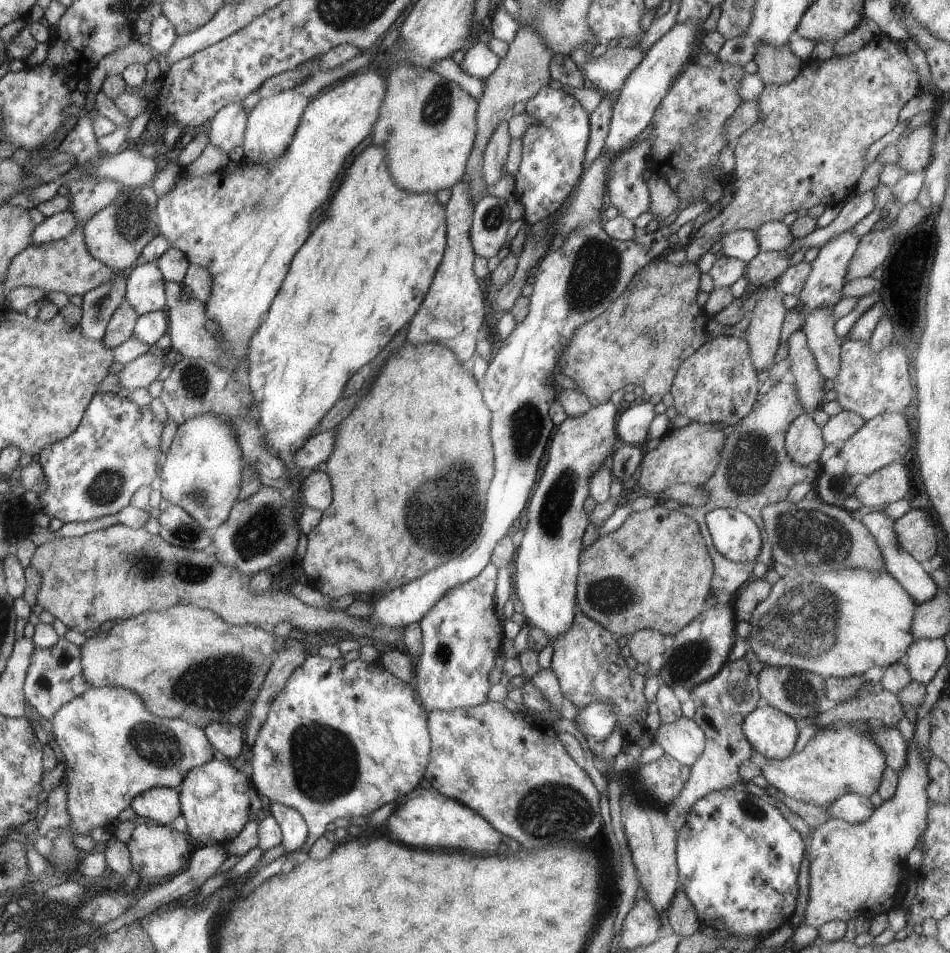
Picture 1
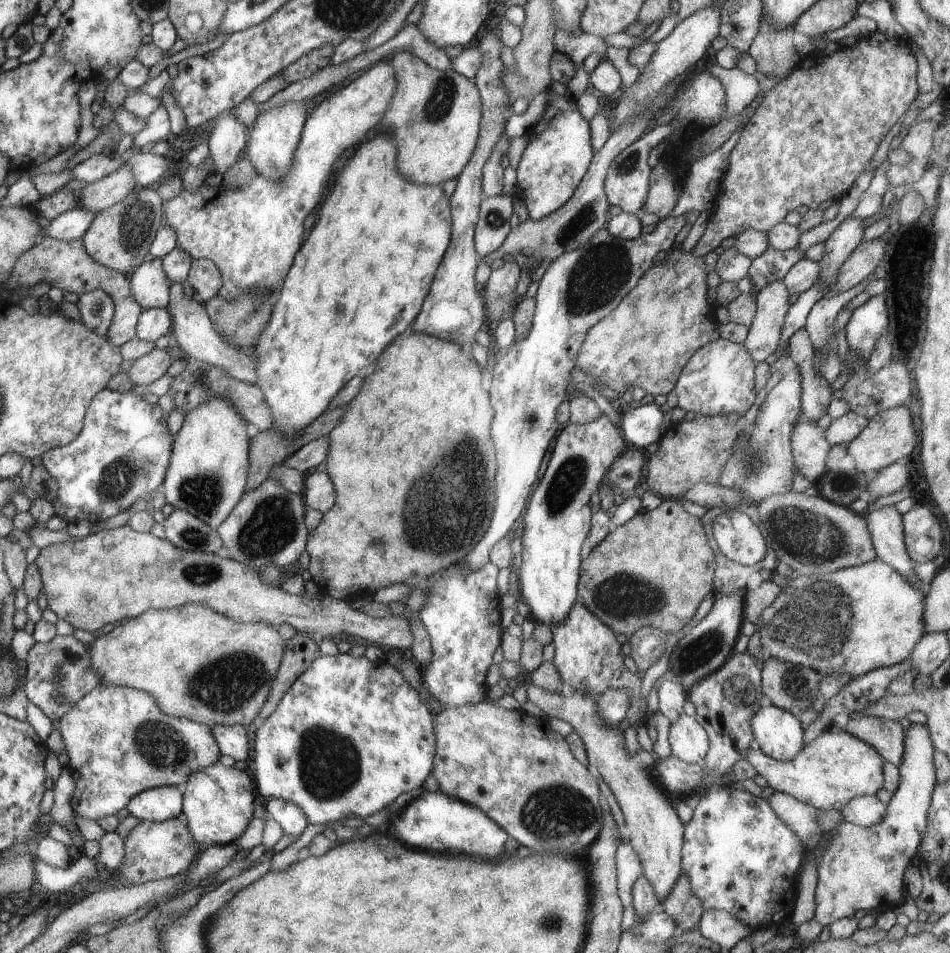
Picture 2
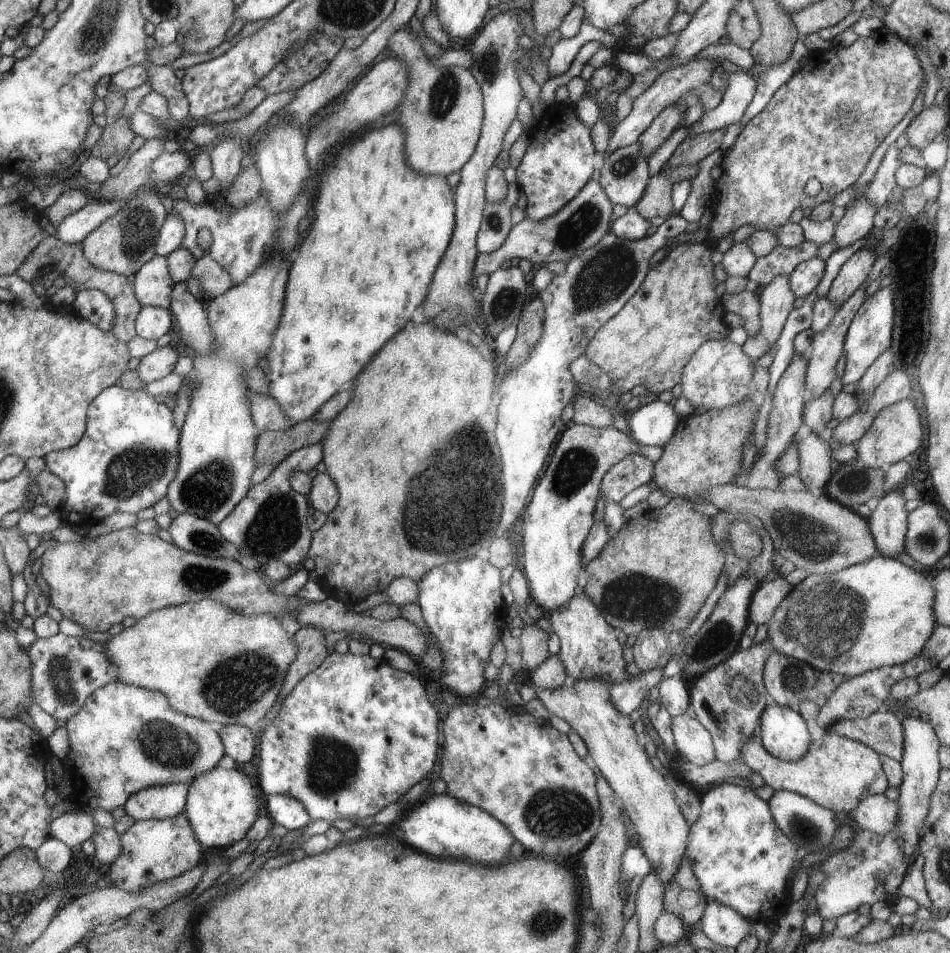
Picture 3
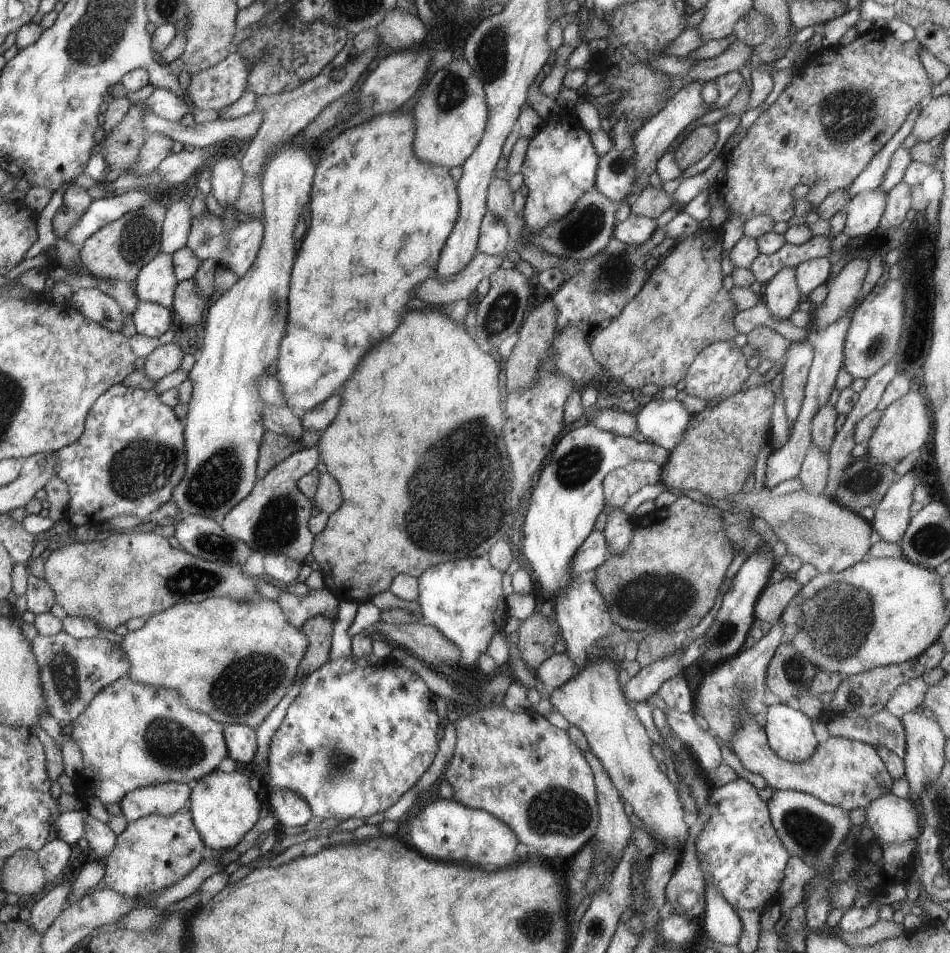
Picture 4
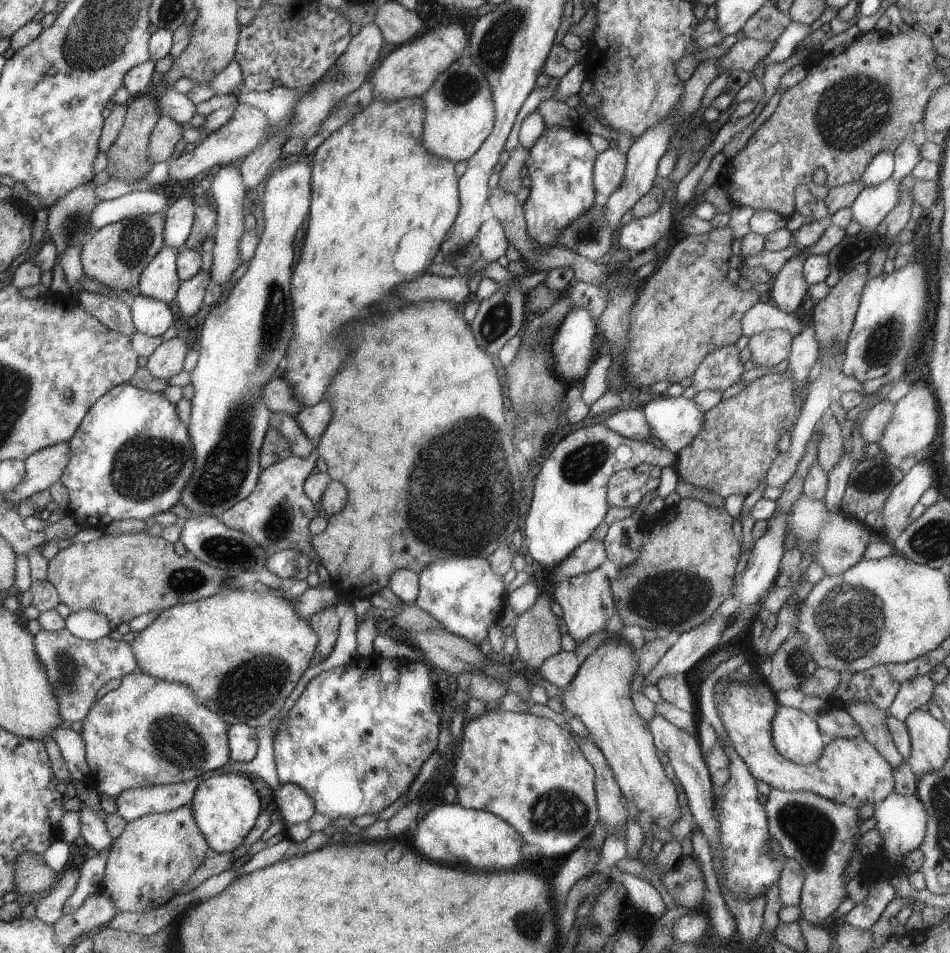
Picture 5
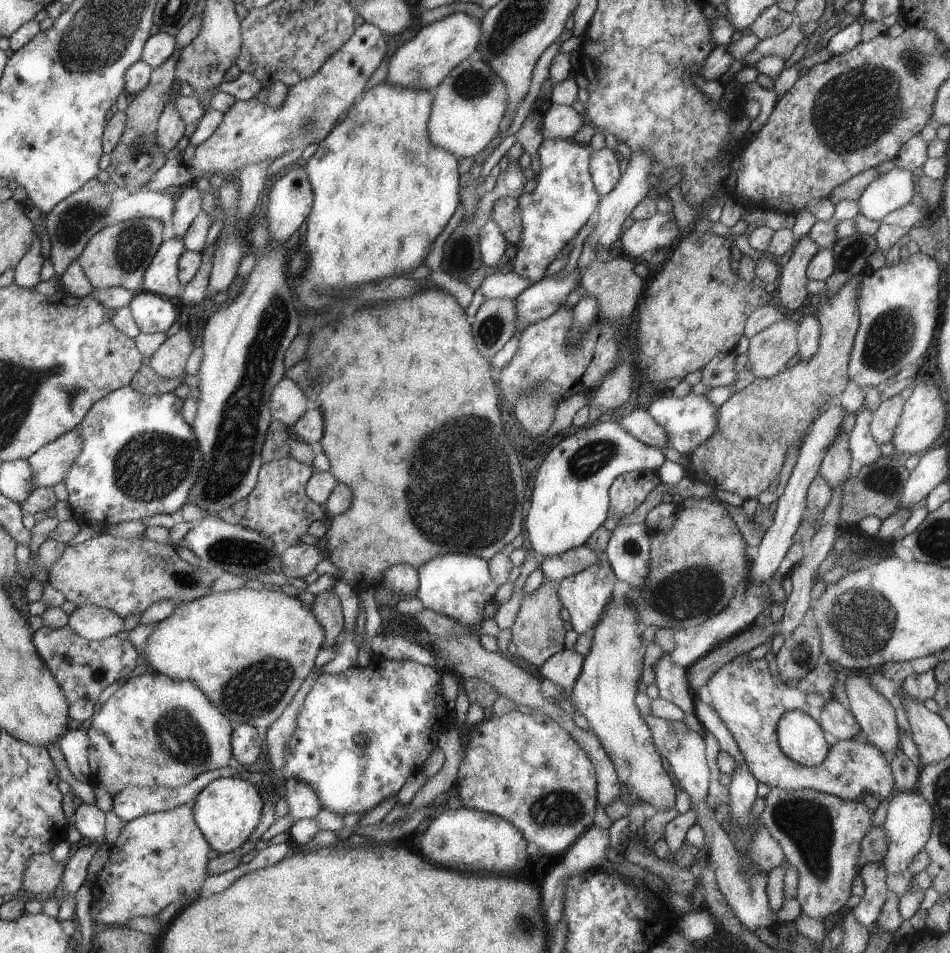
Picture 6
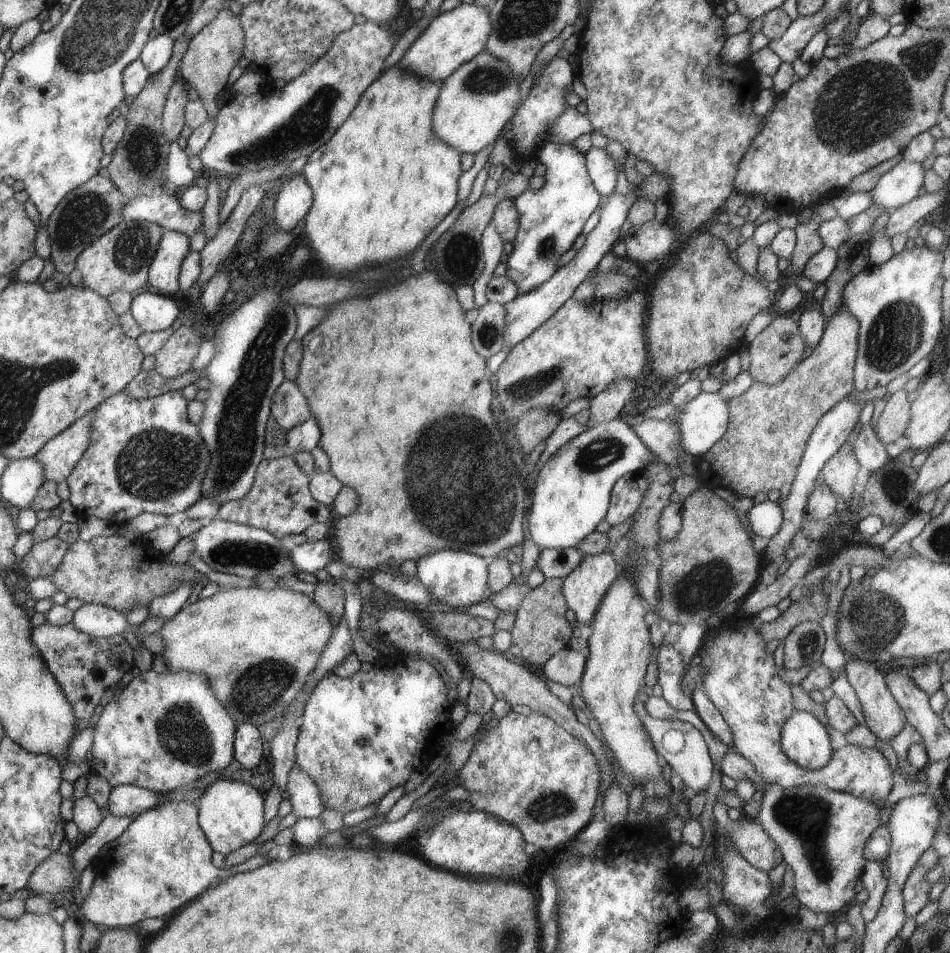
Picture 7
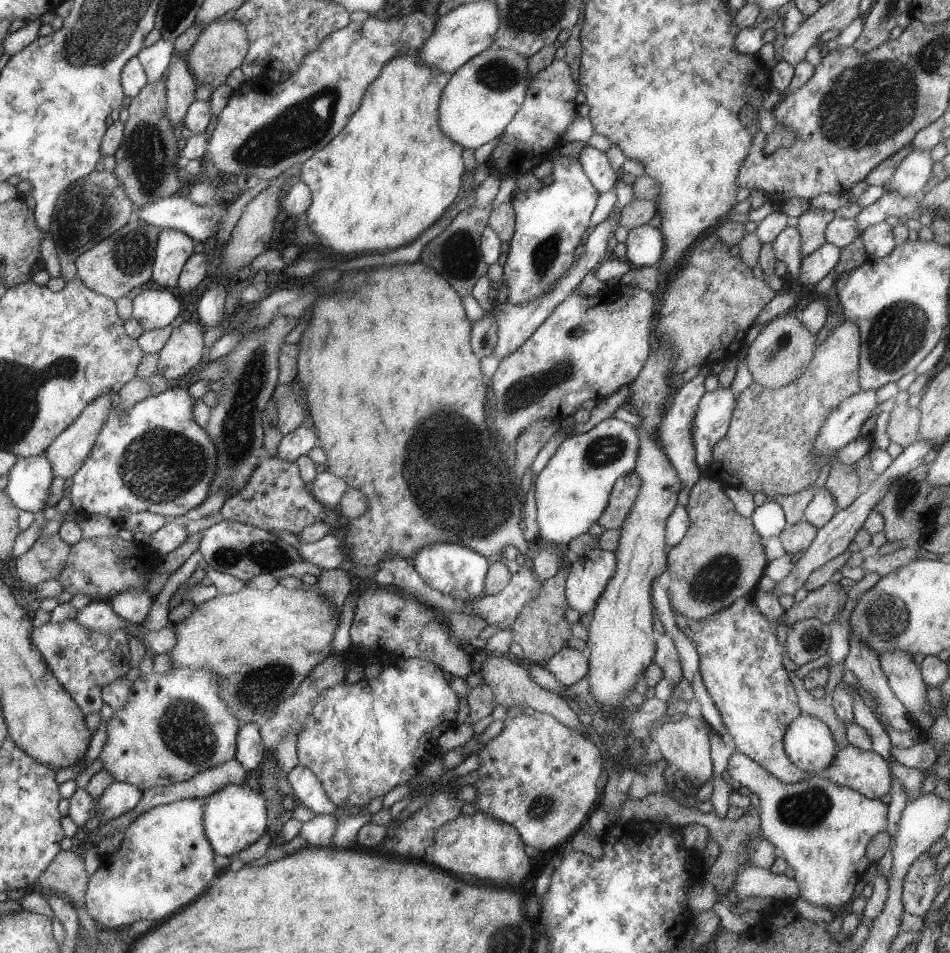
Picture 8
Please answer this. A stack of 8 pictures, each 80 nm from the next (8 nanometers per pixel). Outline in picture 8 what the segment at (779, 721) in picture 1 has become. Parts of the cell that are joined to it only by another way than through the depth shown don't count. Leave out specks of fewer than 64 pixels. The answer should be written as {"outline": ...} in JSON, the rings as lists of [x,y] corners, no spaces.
{"outline":[[[805,713],[788,725],[783,743],[792,764],[809,775],[824,776],[838,750],[830,728]]]}

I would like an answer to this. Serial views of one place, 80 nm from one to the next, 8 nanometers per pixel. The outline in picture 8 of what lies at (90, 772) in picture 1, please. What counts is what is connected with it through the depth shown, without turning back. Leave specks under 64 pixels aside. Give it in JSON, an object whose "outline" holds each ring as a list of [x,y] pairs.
{"outline":[[[173,667],[165,673],[141,674],[133,683],[133,692],[131,693],[127,706],[119,711],[105,711],[108,723],[108,741],[99,755],[102,762],[104,762],[103,769],[105,768],[112,773],[115,781],[133,784],[139,791],[144,792],[144,790],[154,788],[154,786],[168,786],[185,781],[186,779],[196,776],[196,774],[203,770],[214,768],[214,766],[218,766],[230,760],[236,755],[237,735],[241,730],[242,724],[238,716],[234,715],[234,712],[232,712],[226,700],[222,698],[220,686],[219,676],[209,668],[193,669],[190,667]]]}

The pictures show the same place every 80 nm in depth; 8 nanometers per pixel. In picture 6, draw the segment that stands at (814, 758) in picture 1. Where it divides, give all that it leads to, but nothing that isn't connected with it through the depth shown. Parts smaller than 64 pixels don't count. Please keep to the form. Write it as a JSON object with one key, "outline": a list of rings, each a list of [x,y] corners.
{"outline":[[[738,655],[719,668],[704,687],[712,698],[710,704],[732,733],[757,781],[785,791],[817,790],[859,803],[863,802],[866,794],[872,794],[882,802],[894,792],[895,780],[890,759],[878,747],[860,742],[856,738],[841,740],[831,746],[828,756],[818,766],[805,767],[790,760],[782,752],[777,739],[778,721],[787,711],[782,705],[780,686],[780,680],[772,676],[764,657],[749,660],[747,655]]]}

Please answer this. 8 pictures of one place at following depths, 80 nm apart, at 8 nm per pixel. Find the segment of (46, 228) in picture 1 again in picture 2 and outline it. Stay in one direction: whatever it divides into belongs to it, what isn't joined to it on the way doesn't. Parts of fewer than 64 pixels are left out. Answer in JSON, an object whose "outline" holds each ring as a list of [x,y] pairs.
{"outline":[[[84,207],[66,211],[49,222],[46,236],[61,241],[82,240],[96,218],[97,212]]]}

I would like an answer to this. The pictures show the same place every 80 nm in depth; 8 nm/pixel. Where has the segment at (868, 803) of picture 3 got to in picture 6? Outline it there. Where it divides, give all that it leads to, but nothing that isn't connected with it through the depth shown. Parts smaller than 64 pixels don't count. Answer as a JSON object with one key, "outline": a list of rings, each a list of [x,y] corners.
{"outline":[[[918,791],[900,793],[890,801],[886,820],[882,826],[886,829],[889,839],[888,850],[883,858],[883,865],[888,874],[900,872],[907,875],[907,868],[914,856],[925,850],[926,843],[931,837],[933,822],[934,811],[930,803]]]}

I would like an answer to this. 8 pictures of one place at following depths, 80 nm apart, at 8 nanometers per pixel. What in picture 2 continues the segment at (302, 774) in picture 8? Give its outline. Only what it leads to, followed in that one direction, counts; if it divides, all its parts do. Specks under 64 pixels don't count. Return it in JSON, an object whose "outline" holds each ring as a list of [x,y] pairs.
{"outline":[[[278,799],[266,800],[266,816],[278,821],[286,835],[301,836],[304,828],[308,826],[308,817],[302,809],[291,802]]]}

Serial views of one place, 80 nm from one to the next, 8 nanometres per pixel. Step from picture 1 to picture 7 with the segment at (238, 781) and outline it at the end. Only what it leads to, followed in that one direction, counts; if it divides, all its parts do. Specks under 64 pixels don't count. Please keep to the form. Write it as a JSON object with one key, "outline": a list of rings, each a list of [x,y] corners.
{"outline":[[[218,779],[211,783],[200,796],[197,804],[200,810],[200,826],[205,836],[213,845],[214,853],[219,858],[237,851],[240,846],[254,842],[264,828],[264,798],[258,790],[244,782],[228,782]]]}

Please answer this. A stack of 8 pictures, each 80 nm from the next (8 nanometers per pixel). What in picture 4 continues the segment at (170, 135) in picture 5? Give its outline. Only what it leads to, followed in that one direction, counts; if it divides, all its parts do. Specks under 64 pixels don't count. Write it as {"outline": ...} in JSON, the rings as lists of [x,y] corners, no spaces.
{"outline":[[[154,133],[146,138],[144,146],[139,152],[139,161],[132,174],[136,176],[148,174],[172,152],[170,149],[174,141],[162,133]]]}

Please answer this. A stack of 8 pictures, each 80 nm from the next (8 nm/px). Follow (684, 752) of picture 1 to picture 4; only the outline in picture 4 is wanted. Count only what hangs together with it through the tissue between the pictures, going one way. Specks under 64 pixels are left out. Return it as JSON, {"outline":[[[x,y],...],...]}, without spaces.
{"outline":[[[670,708],[664,712],[670,728],[677,734],[680,742],[692,751],[700,768],[706,774],[723,764],[722,752],[720,751],[720,744],[716,741],[716,736],[704,731],[696,723],[693,713],[681,713]]]}

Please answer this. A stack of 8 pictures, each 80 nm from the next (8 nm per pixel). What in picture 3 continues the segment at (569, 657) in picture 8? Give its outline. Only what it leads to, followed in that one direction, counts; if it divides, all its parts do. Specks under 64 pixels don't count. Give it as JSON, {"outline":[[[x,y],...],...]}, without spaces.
{"outline":[[[550,655],[532,671],[532,682],[536,688],[554,690],[571,687],[575,678],[565,669],[560,655]]]}

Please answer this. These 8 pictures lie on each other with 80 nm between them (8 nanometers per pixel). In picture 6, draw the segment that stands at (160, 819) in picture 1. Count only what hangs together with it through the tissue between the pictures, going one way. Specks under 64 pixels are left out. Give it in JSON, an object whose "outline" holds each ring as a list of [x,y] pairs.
{"outline":[[[214,772],[197,776],[186,786],[170,787],[123,787],[113,796],[113,811],[124,823],[148,813],[167,811],[186,803],[193,803],[196,795],[209,783],[218,778]]]}

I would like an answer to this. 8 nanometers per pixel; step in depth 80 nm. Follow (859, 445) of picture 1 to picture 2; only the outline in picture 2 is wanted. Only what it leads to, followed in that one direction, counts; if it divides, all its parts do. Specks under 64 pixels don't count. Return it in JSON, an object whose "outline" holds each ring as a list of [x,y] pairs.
{"outline":[[[908,404],[898,405],[875,414],[866,428],[849,444],[848,454],[854,458],[856,470],[871,474],[871,472],[882,470],[892,463],[904,461],[906,456],[916,448],[918,442],[920,442],[920,438],[916,434]]]}

